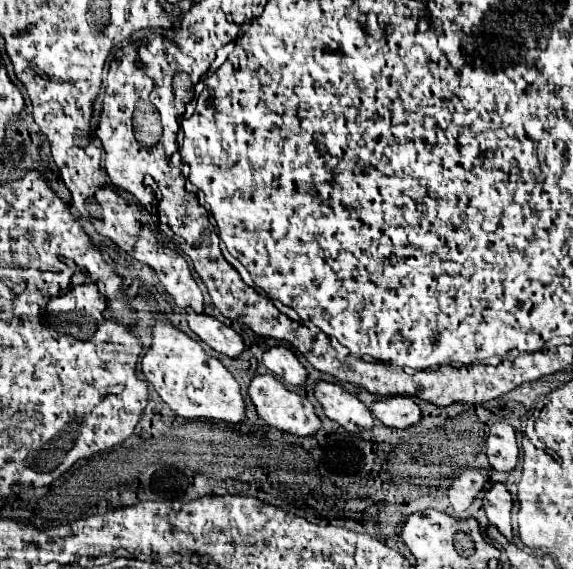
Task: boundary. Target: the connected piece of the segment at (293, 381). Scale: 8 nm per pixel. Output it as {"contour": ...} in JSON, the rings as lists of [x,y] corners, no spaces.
{"contour":[[[271,347],[263,353],[263,365],[293,387],[301,387],[307,379],[305,367],[299,363],[295,353],[287,347]]]}

